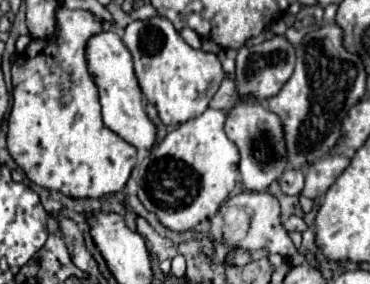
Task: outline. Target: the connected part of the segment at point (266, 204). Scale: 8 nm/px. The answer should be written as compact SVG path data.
M242 192L230 200L242 200L242 208L250 208L250 226L242 238L242 248L266 248L270 254L280 254L290 266L300 266L306 256L292 244L282 222L278 200L268 192Z

